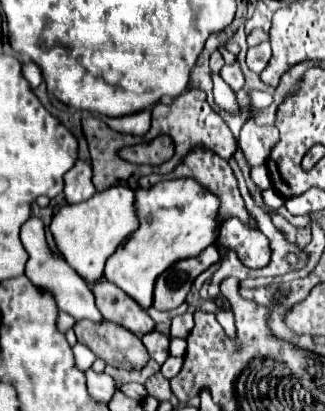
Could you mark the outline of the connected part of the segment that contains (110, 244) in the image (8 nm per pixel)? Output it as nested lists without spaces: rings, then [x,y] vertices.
[[[112,186],[104,192],[96,192],[90,200],[80,204],[62,206],[50,224],[54,242],[64,260],[82,276],[86,282],[98,282],[104,272],[108,256],[138,228],[134,214],[134,190],[126,186]]]

